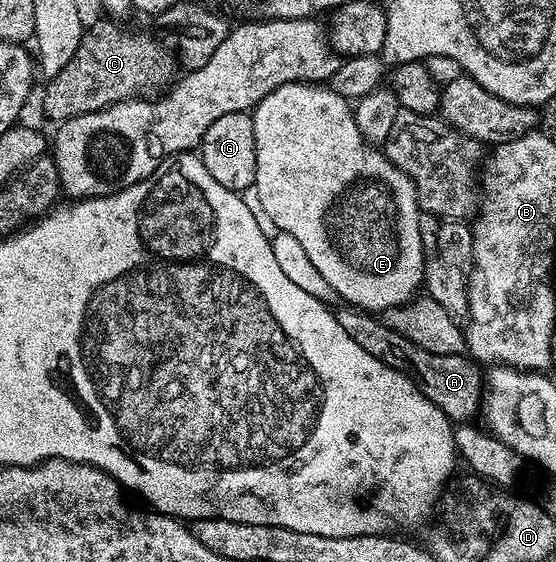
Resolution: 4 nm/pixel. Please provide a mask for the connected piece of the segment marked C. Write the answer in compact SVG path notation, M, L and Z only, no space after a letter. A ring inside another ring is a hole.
M101 18L87 27L71 61L55 77L45 81L42 108L57 122L95 112L121 100L150 98L175 83L176 56L154 36L125 28L114 18Z

